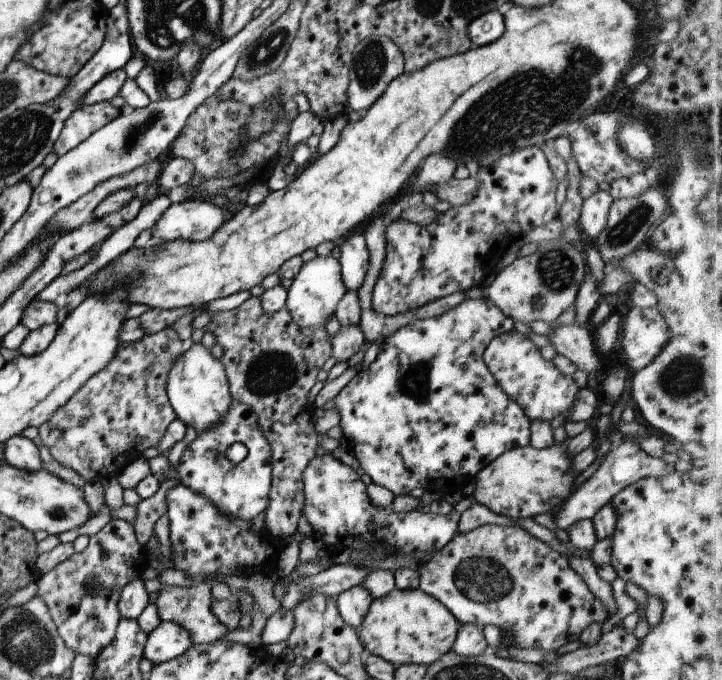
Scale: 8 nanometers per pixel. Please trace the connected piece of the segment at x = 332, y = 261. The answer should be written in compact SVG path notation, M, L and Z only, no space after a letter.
M318 255L314 260L305 262L287 290L285 307L291 314L291 319L300 328L324 327L328 319L335 314L338 303L347 291L344 286L338 257Z

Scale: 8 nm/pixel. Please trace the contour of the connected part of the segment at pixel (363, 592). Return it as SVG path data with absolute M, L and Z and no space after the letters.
M362 585L349 588L336 597L338 612L344 622L350 624L357 633L360 632L360 626L373 600L372 594Z

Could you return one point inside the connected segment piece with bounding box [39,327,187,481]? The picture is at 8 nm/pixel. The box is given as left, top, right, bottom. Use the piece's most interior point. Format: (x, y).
(120, 412)

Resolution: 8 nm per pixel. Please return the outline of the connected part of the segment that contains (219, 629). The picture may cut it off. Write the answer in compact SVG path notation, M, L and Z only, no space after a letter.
M202 582L191 587L167 585L166 588L159 590L154 606L162 621L175 622L184 630L188 630L193 644L210 644L224 639L224 634L228 631L228 628L221 624L210 608L210 602L212 602L210 588L209 584L202 584Z

